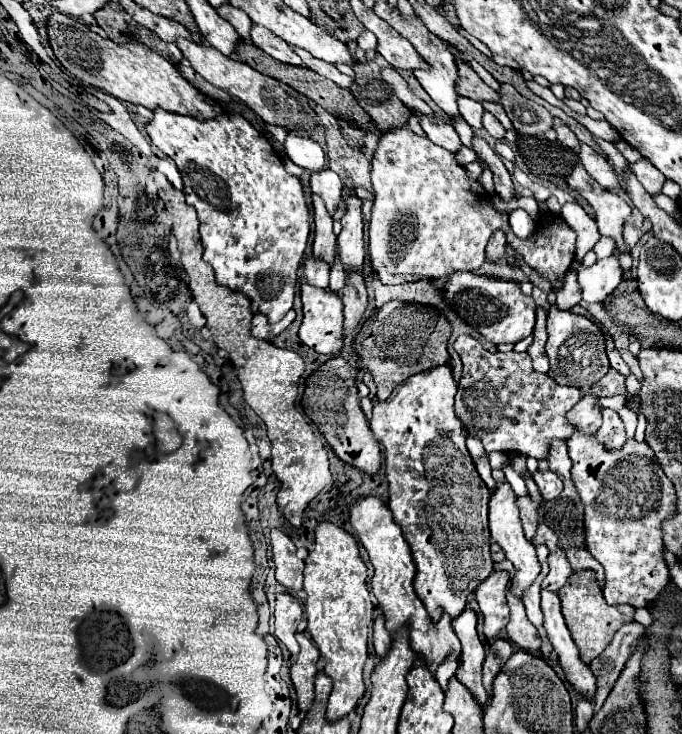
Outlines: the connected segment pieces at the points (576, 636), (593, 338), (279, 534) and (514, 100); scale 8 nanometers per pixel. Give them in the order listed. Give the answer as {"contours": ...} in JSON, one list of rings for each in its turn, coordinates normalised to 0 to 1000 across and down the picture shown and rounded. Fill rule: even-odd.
{"contours":[[[[846,778],[840,781],[831,794],[823,800],[820,805],[823,813],[823,830],[831,846],[831,854],[837,860],[837,868],[843,873],[843,879],[849,881],[849,892],[855,903],[867,903],[875,892],[881,892],[881,887],[893,879],[893,873],[899,871],[902,860],[916,851],[919,846],[928,843],[928,835],[916,835],[908,827],[896,827],[887,822],[884,808],[875,797],[872,781],[870,778]]],[[[808,418],[802,426],[802,454],[805,454],[805,462],[802,462],[799,481],[808,495],[805,511],[820,525],[843,525],[861,533],[896,503],[887,481],[887,459],[867,435],[855,429],[843,429],[837,424],[820,424],[817,418]]],[[[397,721],[397,748],[403,767],[403,789],[430,808],[444,802],[444,764],[435,759],[430,737],[409,721]]],[[[735,116],[732,127],[735,127],[735,143],[740,154],[746,157],[752,173],[764,184],[790,184],[811,176],[811,157],[799,146],[767,132],[749,116]]]]}

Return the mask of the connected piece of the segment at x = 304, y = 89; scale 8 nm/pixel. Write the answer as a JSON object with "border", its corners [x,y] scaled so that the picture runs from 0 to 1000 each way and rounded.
{"border":[[[350,56],[345,72],[348,72],[350,83],[368,89],[368,91],[377,94],[380,99],[389,99],[389,102],[394,102],[394,105],[400,105],[400,108],[409,108],[412,113],[421,113],[424,119],[430,119],[433,124],[444,127],[444,129],[447,129],[450,135],[456,135],[459,140],[465,140],[465,143],[471,143],[474,149],[479,149],[488,159],[494,159],[494,162],[500,162],[500,165],[506,165],[506,168],[515,168],[515,170],[521,170],[521,173],[526,173],[526,176],[532,176],[535,181],[541,181],[541,178],[550,173],[547,162],[544,162],[544,159],[535,154],[535,149],[523,140],[523,135],[512,127],[512,121],[500,121],[500,119],[494,119],[491,113],[482,113],[482,108],[471,108],[471,102],[453,97],[450,91],[418,89],[418,86],[412,86],[412,83],[389,75],[389,72],[386,72],[380,64],[374,64],[371,59]]]}

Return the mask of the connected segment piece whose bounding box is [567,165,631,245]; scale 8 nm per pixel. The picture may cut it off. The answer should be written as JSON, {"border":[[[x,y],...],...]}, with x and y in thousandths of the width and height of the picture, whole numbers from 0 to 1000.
{"border":[[[846,225],[840,230],[840,236],[831,241],[831,252],[870,282],[870,287],[875,290],[875,307],[881,320],[893,320],[911,334],[913,304],[925,293],[925,282],[908,266],[884,257],[872,244],[867,244],[855,225]]]}

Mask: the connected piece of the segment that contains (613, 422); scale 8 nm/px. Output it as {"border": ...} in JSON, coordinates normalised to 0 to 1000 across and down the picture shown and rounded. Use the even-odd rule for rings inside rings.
{"border":[[[884,557],[884,579],[875,587],[875,595],[887,604],[887,609],[911,609],[916,604],[916,582],[905,560],[899,557]]]}

